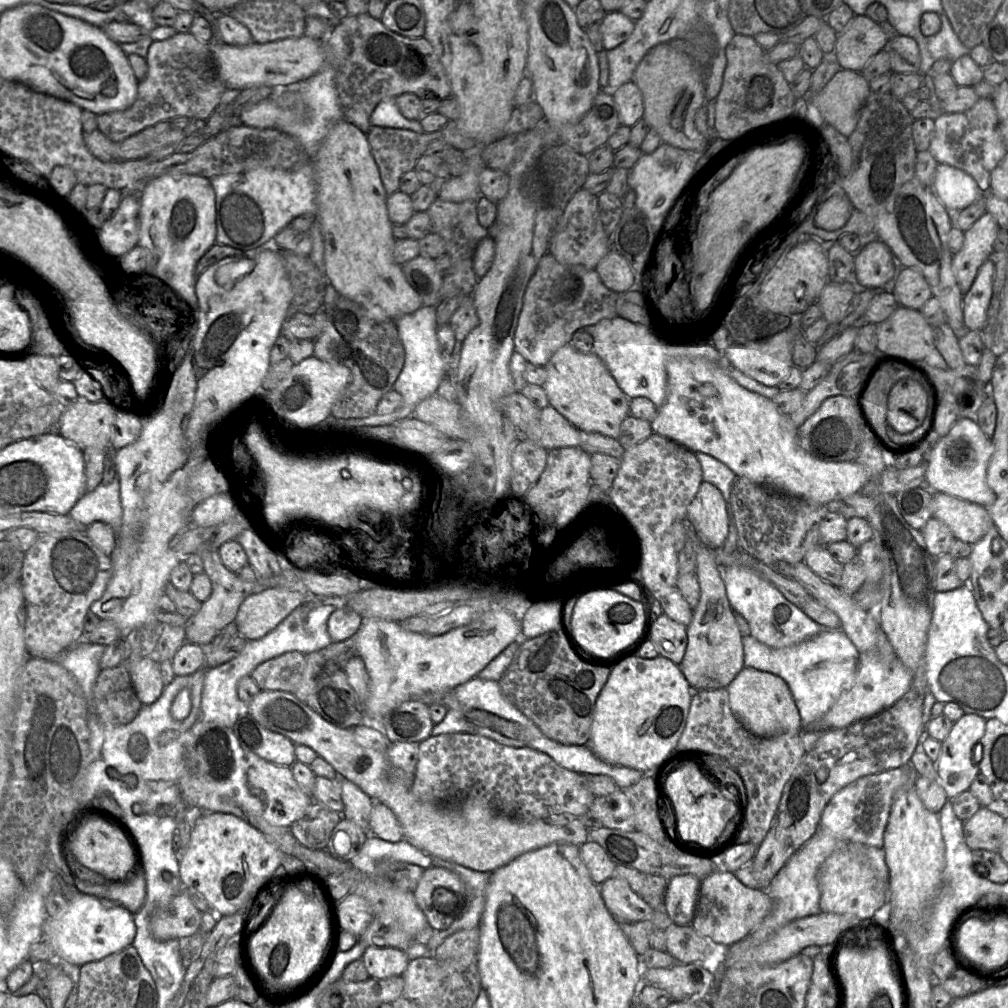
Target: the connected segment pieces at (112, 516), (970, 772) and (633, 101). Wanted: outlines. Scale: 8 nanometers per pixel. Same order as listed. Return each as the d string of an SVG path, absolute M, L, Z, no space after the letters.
M117 475L111 483L100 483L94 490L86 492L72 507L69 515L85 527L96 521L105 522L114 529L117 536L123 516Z
M963 714L961 718L953 723L950 733L941 742L940 756L935 762L935 768L938 781L950 800L968 790L975 777L979 774L980 741L985 731L985 722L984 718L976 714Z
M632 81L621 85L613 94L620 125L632 127L644 114L644 101L640 89Z

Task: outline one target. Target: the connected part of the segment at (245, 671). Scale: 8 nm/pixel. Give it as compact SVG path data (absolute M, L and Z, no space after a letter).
M315 600L299 605L274 630L263 638L247 640L241 653L232 660L211 669L206 669L201 699L202 719L233 728L236 721L245 712L245 705L237 694L237 685L241 678L251 675L261 663L288 652L300 652L305 655L323 649L332 643L327 630L330 615L337 608L324 605Z

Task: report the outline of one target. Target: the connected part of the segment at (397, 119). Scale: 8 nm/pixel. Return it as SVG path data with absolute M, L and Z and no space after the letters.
M395 97L381 101L370 117L371 127L387 127L425 133L420 121L410 120L403 116Z

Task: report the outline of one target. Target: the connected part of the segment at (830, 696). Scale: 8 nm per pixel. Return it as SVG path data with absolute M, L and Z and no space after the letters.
M824 630L796 645L772 648L751 635L742 636L744 666L771 673L783 679L793 696L802 723L801 740L805 751L810 750L821 732L804 731L803 727L823 716L854 680L859 651L841 630Z

